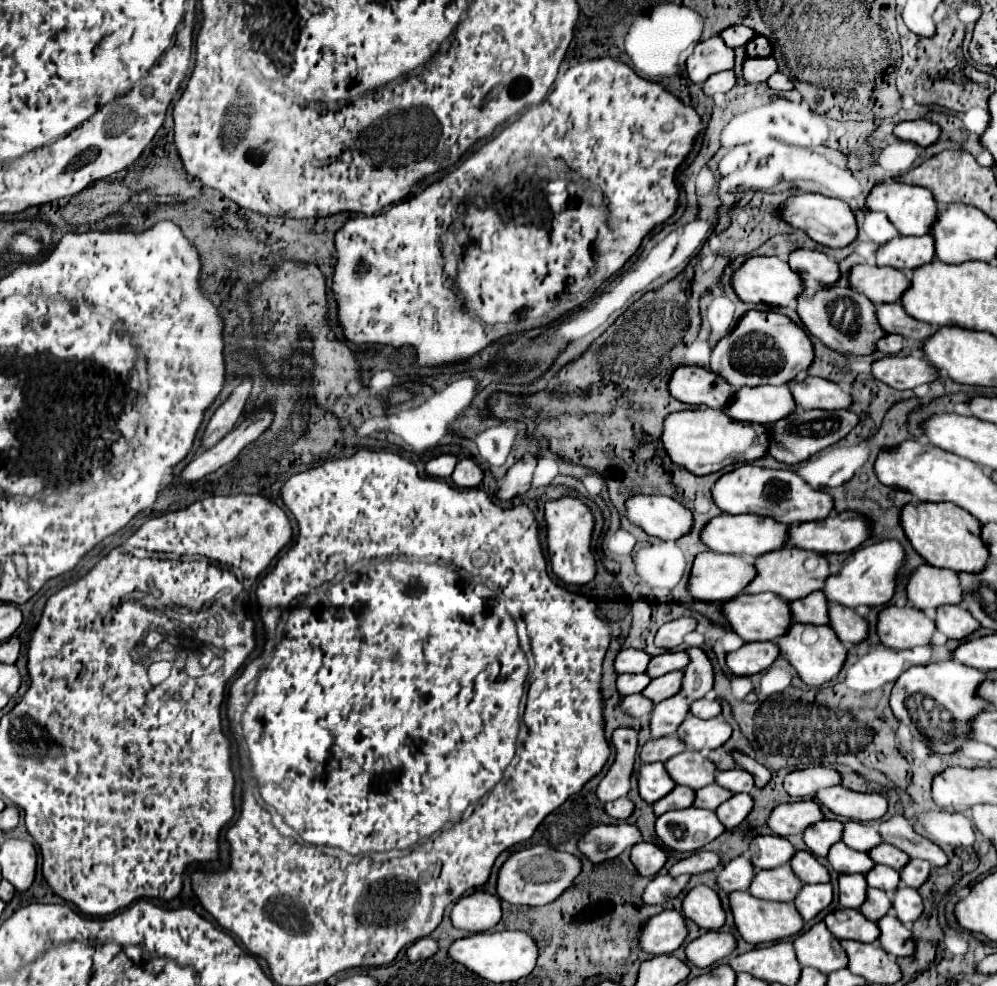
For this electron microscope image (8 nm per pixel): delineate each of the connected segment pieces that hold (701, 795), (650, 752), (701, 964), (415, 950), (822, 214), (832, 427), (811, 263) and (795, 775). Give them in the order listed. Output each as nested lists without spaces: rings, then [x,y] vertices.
[[[710,784],[704,786],[696,792],[696,800],[694,800],[694,807],[706,808],[706,810],[716,810],[722,802],[726,802],[728,798],[732,798],[734,792],[728,792],[724,788],[720,788],[718,784]]]
[[[672,734],[672,736],[648,740],[640,752],[640,760],[642,762],[666,762],[684,750],[686,750],[686,744],[676,734]]]
[[[710,930],[686,946],[686,956],[698,968],[708,968],[736,950],[736,938],[722,930]]]
[[[422,938],[422,940],[414,942],[414,944],[408,948],[406,958],[408,958],[410,962],[416,962],[416,960],[432,958],[436,952],[438,952],[438,942],[432,940],[432,938]]]
[[[806,192],[794,194],[782,206],[782,216],[788,224],[804,230],[814,242],[828,246],[828,248],[844,248],[844,246],[852,244],[852,240],[856,240],[856,232],[858,232],[856,216],[846,202],[836,200],[836,198],[828,198],[822,194],[806,194]]]
[[[798,410],[796,414],[774,422],[770,428],[770,456],[786,462],[798,464],[818,454],[820,450],[836,444],[860,422],[860,418],[850,410]]]
[[[800,248],[790,254],[788,264],[792,270],[800,272],[806,286],[814,286],[814,284],[830,286],[840,280],[838,262],[828,258],[824,252]]]
[[[814,766],[814,768],[790,772],[784,780],[784,790],[792,798],[806,798],[806,796],[814,796],[820,788],[830,788],[838,784],[842,784],[842,776],[838,770],[828,766]]]

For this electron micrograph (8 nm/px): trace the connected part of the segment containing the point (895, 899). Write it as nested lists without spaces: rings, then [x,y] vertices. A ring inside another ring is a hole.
[[[900,884],[898,890],[892,894],[892,904],[894,904],[894,914],[908,928],[912,928],[912,924],[920,918],[924,910],[924,902],[920,894],[904,884]]]

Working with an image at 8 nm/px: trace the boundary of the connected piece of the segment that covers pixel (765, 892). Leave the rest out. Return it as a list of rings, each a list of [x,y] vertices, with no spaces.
[[[790,864],[774,868],[774,870],[762,870],[756,872],[750,894],[762,900],[776,900],[776,902],[792,902],[802,888],[802,880],[796,878]]]

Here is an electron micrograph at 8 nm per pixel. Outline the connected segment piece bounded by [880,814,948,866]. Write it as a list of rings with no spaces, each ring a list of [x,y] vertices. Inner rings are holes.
[[[900,814],[882,822],[880,834],[882,834],[884,842],[900,848],[910,858],[928,860],[932,866],[946,866],[948,864],[948,856],[944,854],[944,850],[940,846],[936,846],[934,842],[930,842],[928,838],[916,834],[912,830],[912,826],[908,824],[908,820]]]

